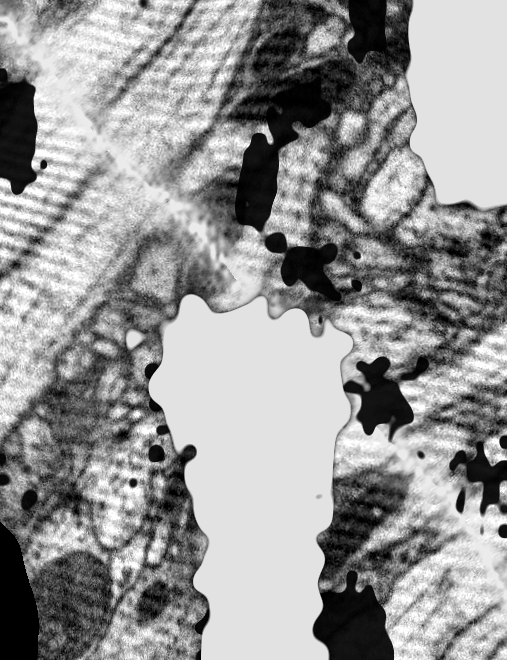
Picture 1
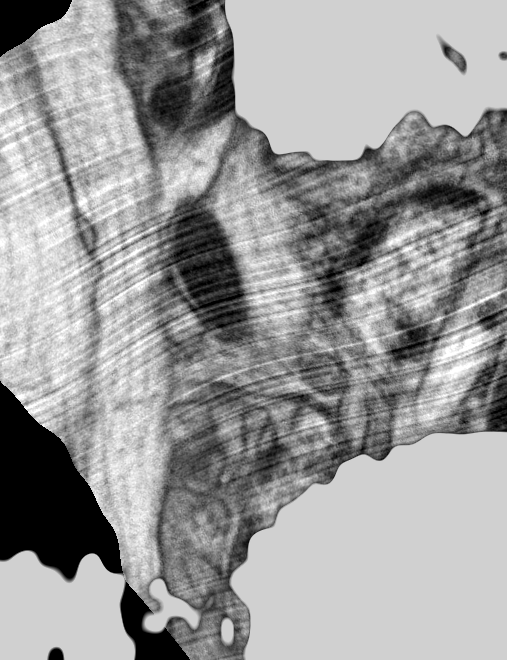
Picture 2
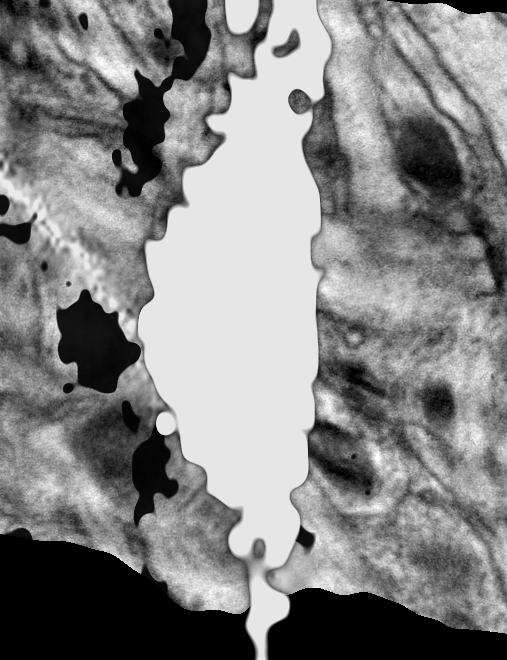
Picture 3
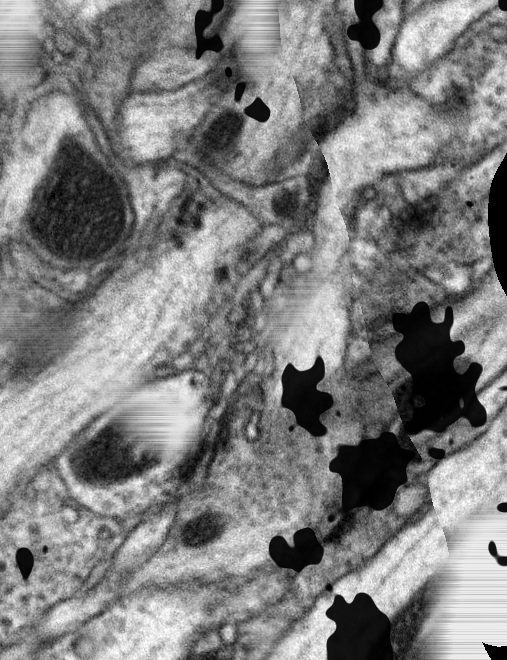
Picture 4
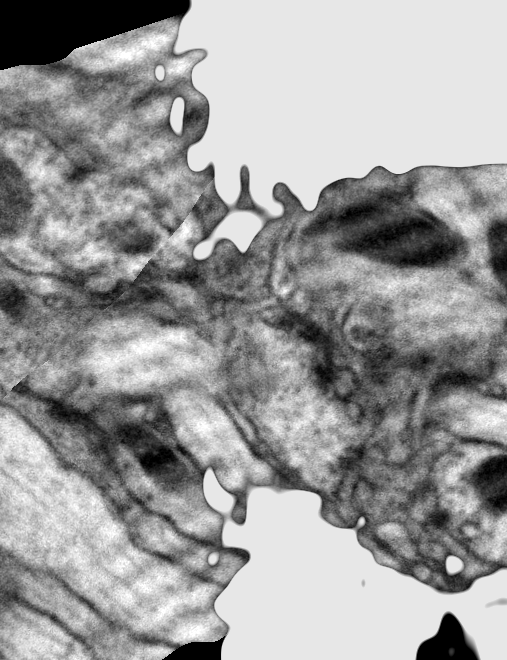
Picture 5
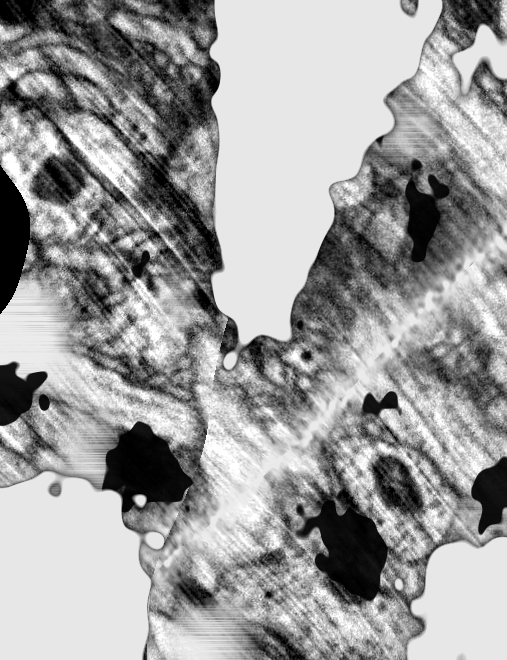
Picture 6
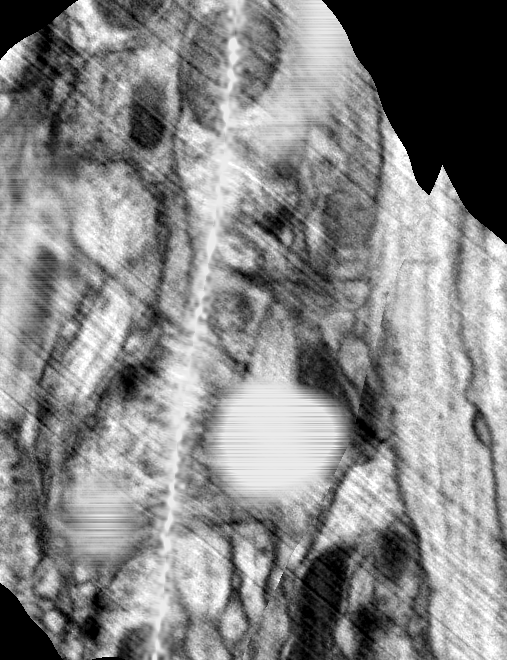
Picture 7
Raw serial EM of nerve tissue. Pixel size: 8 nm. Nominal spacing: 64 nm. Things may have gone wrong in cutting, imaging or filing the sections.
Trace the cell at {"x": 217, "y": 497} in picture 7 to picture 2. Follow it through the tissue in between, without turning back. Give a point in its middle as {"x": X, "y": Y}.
{"x": 350, "y": 184}

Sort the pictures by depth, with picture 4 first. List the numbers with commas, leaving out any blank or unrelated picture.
4, 3, 6, 5, 1, 2, 7

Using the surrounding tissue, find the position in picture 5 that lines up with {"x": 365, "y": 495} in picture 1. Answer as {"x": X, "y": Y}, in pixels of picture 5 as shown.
{"x": 155, "y": 438}

